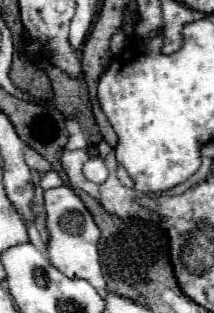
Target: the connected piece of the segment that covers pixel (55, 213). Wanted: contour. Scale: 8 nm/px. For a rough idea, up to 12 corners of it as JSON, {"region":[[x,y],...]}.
{"region":[[67,185],[45,191],[47,255],[107,295],[99,229]]}

